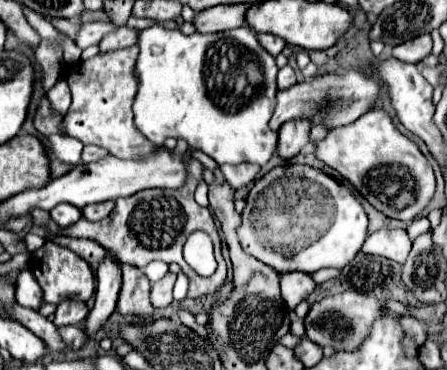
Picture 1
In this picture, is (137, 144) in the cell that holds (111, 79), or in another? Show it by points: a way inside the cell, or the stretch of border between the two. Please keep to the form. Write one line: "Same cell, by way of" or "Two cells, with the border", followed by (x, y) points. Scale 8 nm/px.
Same cell, by way of (119, 97), (118, 128)

